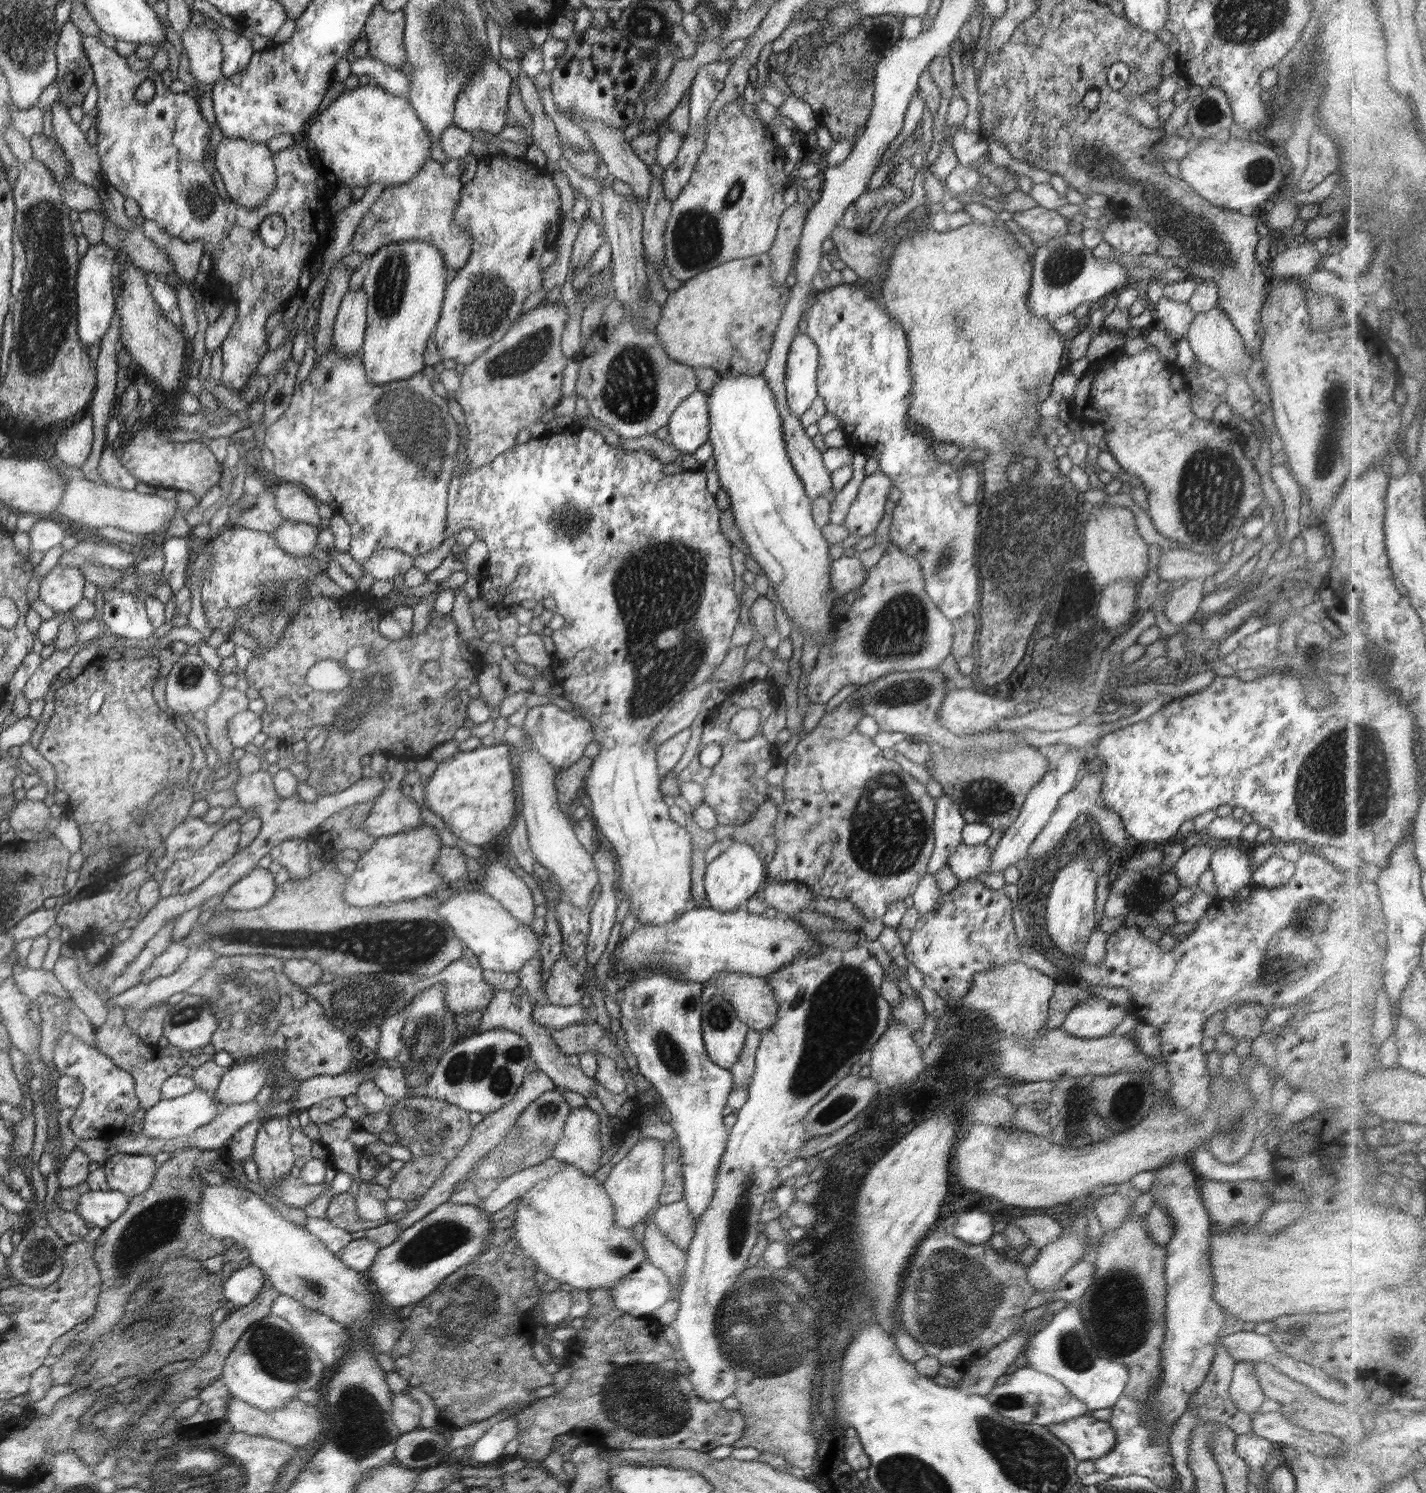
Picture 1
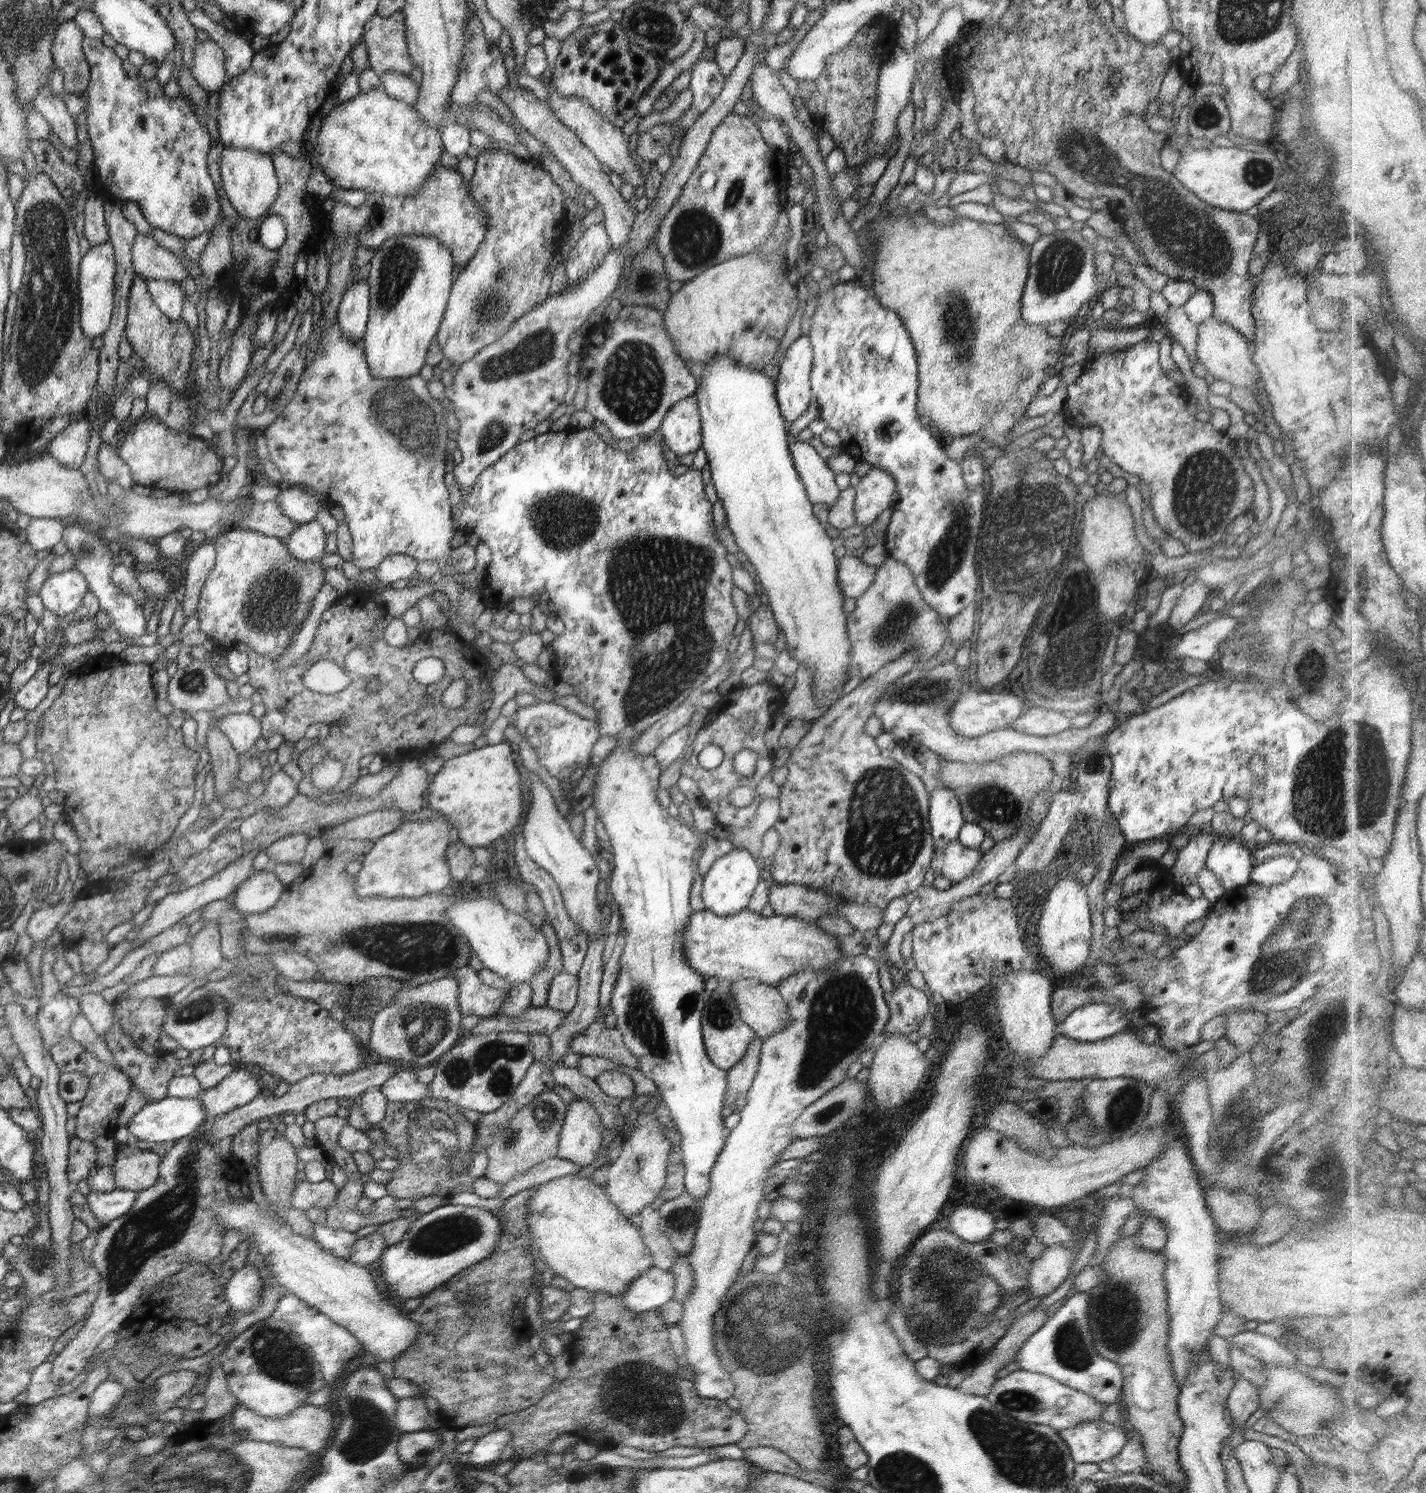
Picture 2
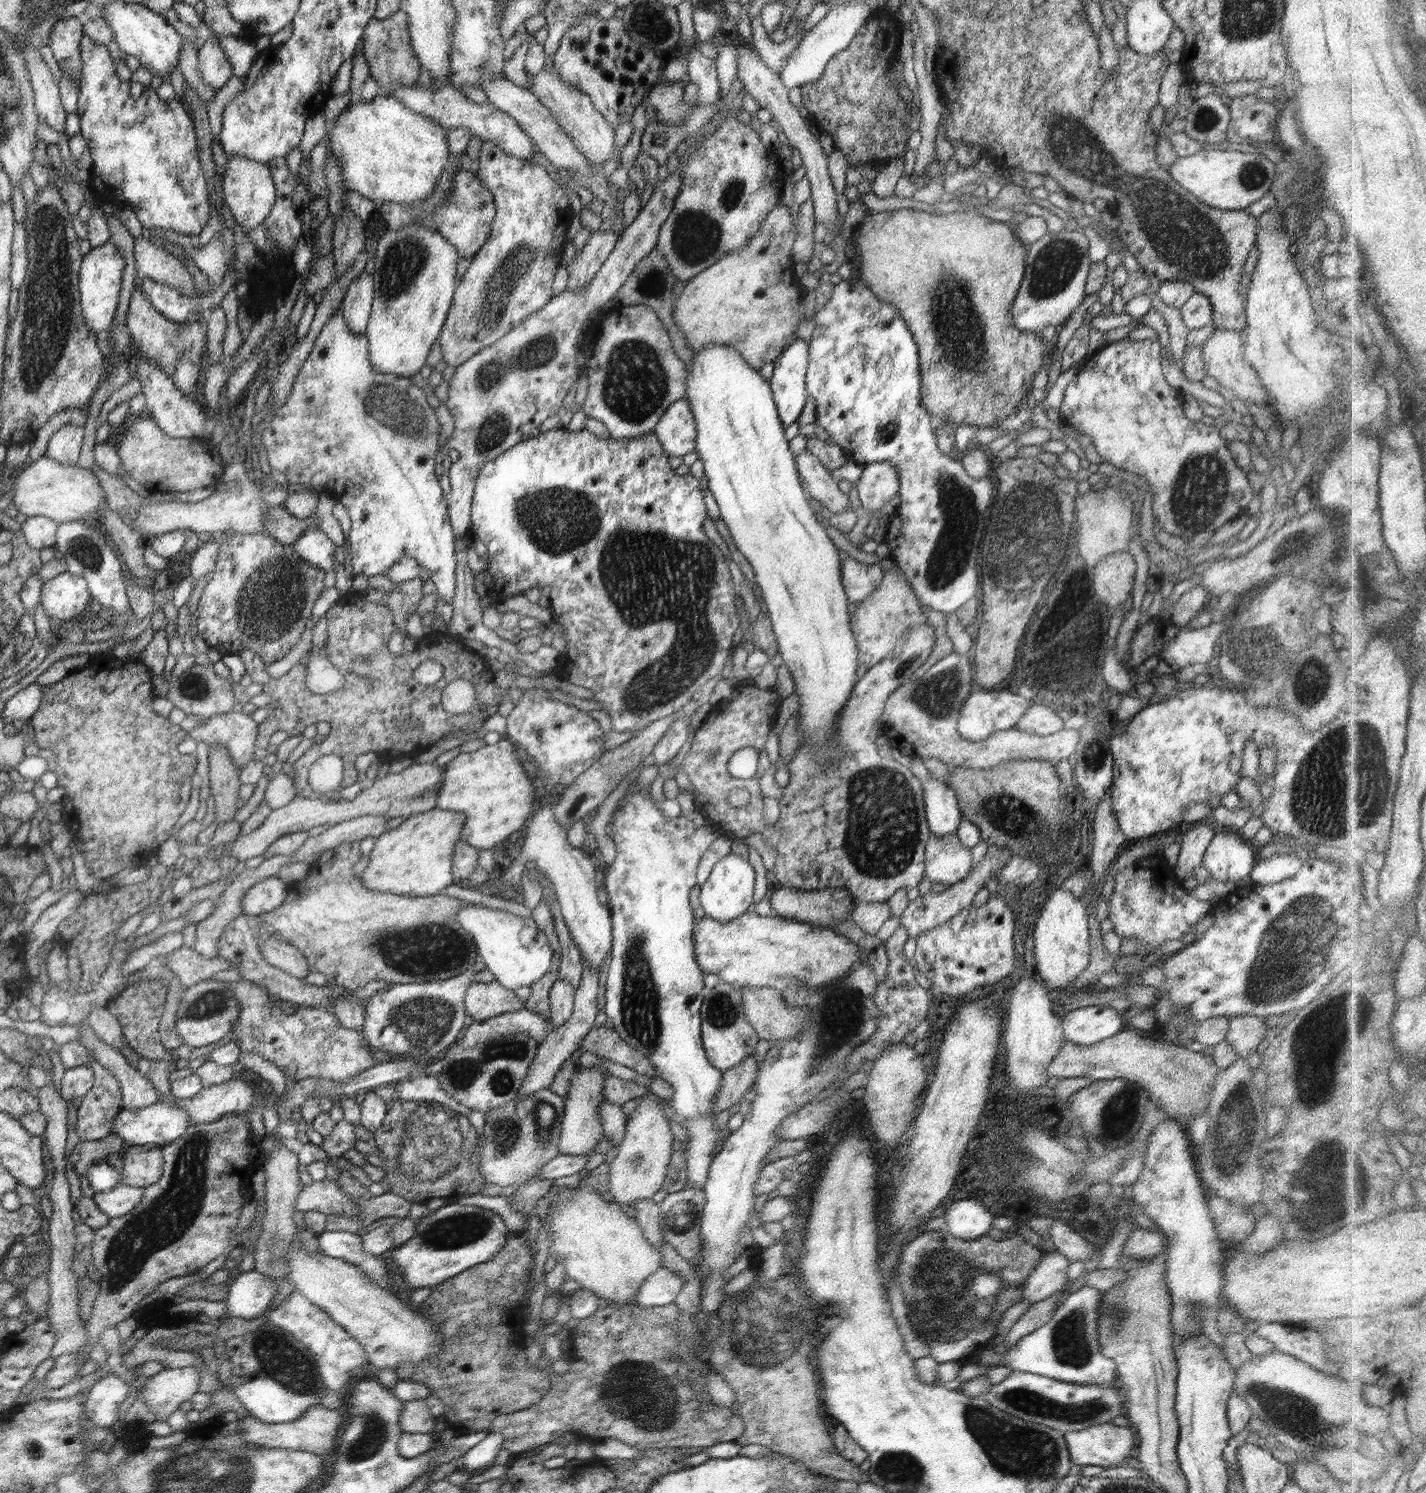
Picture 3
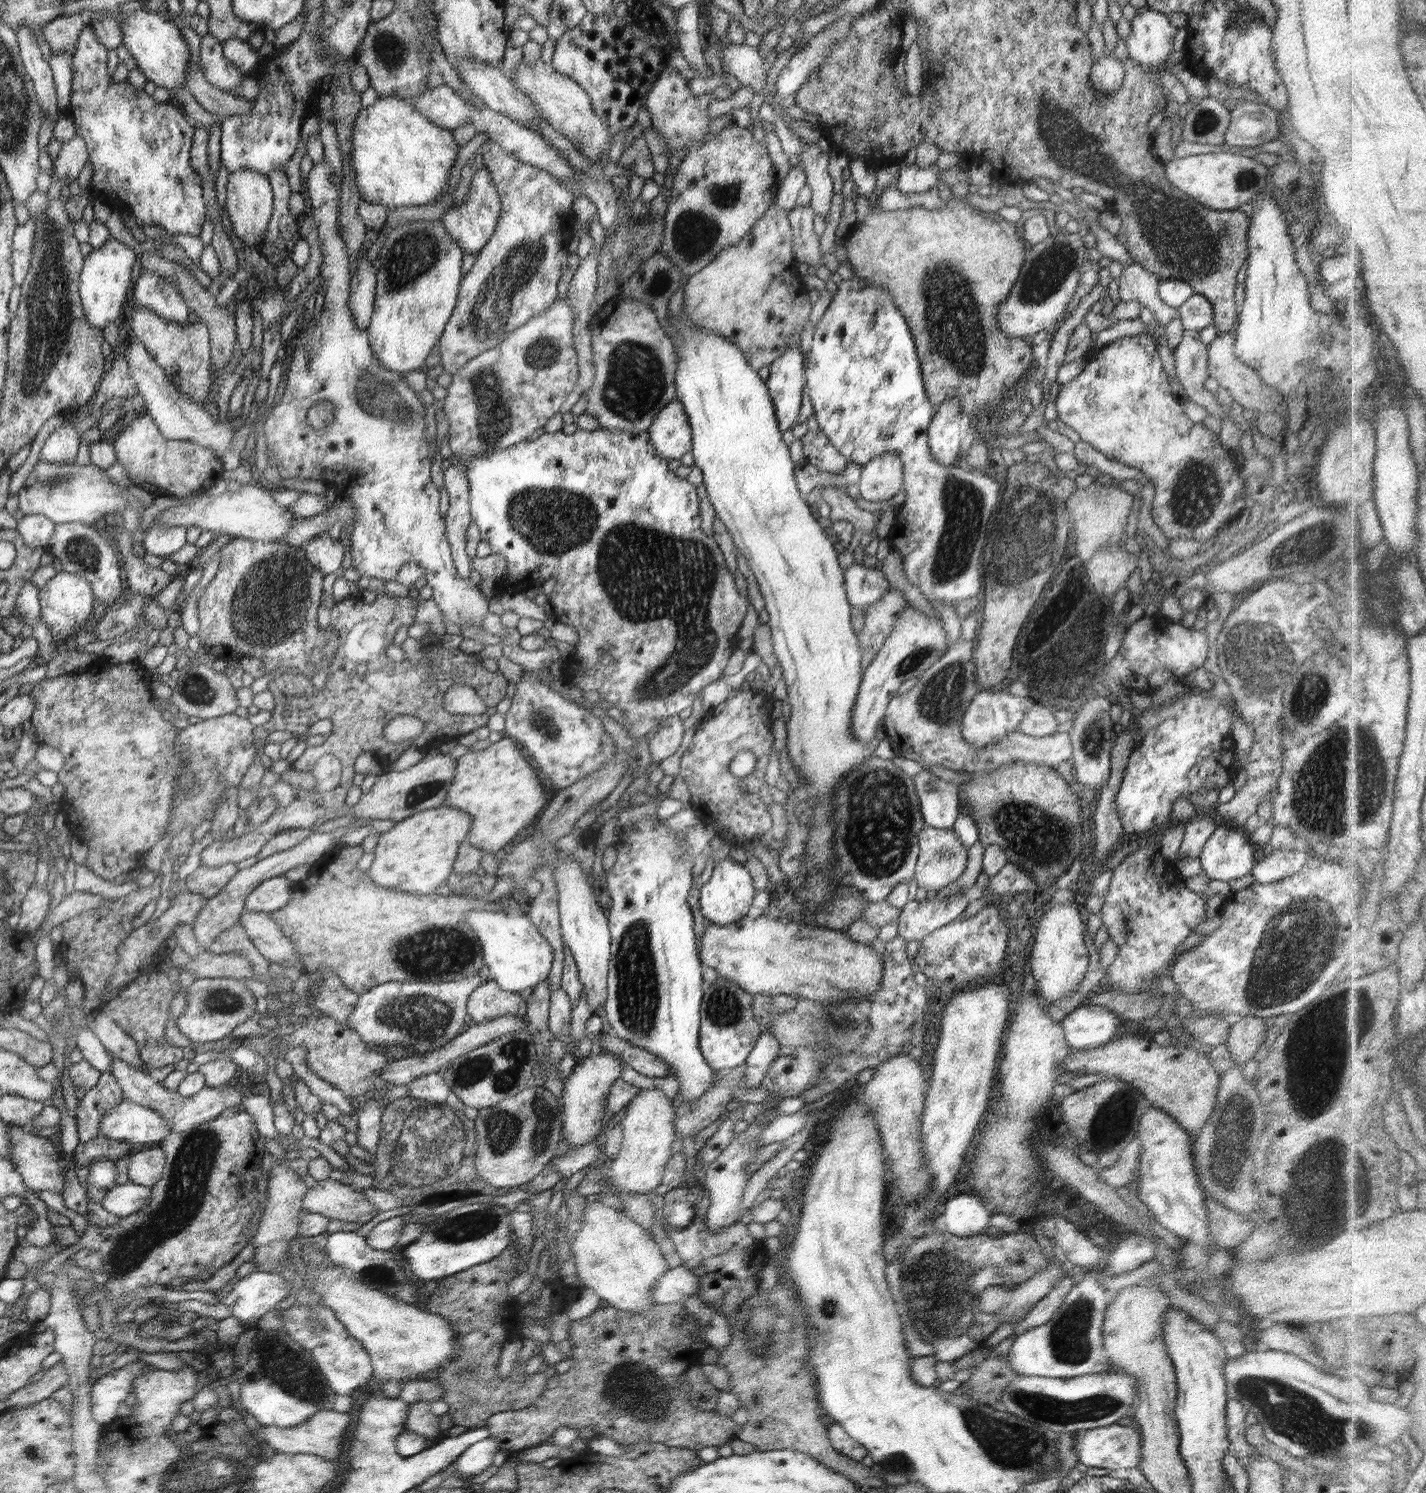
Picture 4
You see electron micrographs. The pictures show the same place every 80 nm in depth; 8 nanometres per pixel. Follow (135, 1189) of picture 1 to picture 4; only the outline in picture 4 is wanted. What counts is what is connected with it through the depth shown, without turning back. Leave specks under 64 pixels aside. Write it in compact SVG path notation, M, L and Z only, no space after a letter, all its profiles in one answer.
M158 1146L150 1148L135 1147L128 1156L129 1180L144 1186L153 1187L163 1178L167 1155Z

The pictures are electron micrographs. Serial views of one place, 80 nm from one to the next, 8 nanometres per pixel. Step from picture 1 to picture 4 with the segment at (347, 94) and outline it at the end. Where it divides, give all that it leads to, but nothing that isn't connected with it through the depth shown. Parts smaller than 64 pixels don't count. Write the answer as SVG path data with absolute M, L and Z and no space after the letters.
M390 96L376 100L368 108L360 109L351 132L351 164L356 175L360 196L382 206L424 206L439 200L449 188L449 176L459 156L459 144L452 144L452 132L440 128L427 115L416 110L405 99Z

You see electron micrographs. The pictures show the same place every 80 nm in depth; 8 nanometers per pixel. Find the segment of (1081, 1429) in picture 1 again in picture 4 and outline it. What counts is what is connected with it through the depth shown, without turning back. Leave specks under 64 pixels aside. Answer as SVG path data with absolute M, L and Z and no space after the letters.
M1115 1423L1111 1426L1078 1432L1074 1446L1079 1462L1092 1468L1106 1468L1108 1471L1124 1468L1138 1469L1141 1461L1141 1434L1135 1425L1120 1426Z

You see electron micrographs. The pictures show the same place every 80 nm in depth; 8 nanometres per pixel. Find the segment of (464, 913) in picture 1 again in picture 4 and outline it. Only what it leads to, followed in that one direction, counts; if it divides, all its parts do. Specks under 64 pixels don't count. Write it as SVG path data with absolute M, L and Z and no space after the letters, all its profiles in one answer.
M472 910L467 913L467 923L475 932L478 952L484 958L488 965L488 975L491 980L499 983L499 986L506 991L515 993L522 992L526 989L534 989L537 984L544 982L549 977L552 961L554 958L553 948L550 946L536 929L535 924L531 922L528 916L519 913L507 914L504 911L488 912L487 910Z

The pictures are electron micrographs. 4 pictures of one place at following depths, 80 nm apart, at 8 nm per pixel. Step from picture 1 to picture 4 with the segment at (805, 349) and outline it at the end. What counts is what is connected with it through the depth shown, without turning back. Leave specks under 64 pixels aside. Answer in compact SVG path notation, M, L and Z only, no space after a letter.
M798 346L796 349L789 349L784 352L775 362L770 363L770 376L766 380L766 385L768 386L768 391L774 405L778 428L782 433L797 422L796 418L800 414L802 396L805 394L804 359L802 349Z

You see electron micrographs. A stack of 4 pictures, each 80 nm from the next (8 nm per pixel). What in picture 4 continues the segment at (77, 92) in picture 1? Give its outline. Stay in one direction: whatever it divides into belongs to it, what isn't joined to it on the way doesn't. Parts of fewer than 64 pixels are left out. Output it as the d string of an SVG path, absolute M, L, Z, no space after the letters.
M75 14L51 20L41 28L41 31L54 54L68 52L73 56L84 27L82 15Z

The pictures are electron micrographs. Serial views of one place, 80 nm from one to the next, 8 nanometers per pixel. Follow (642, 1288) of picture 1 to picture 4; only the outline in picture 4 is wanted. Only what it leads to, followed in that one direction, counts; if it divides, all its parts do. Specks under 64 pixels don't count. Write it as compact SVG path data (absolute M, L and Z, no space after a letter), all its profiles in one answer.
M672 1267L654 1285L652 1289L653 1305L682 1304L688 1297L700 1290L700 1278L688 1267Z

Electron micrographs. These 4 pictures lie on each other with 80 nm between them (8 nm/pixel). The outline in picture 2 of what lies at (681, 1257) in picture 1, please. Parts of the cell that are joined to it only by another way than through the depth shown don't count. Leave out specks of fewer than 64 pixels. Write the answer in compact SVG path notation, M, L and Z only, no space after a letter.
M650 1204L646 1205L639 1213L642 1218L639 1229L643 1241L653 1256L654 1266L672 1273L672 1266L676 1266L674 1265L675 1258L680 1257L681 1254L672 1246L664 1232L659 1210Z

